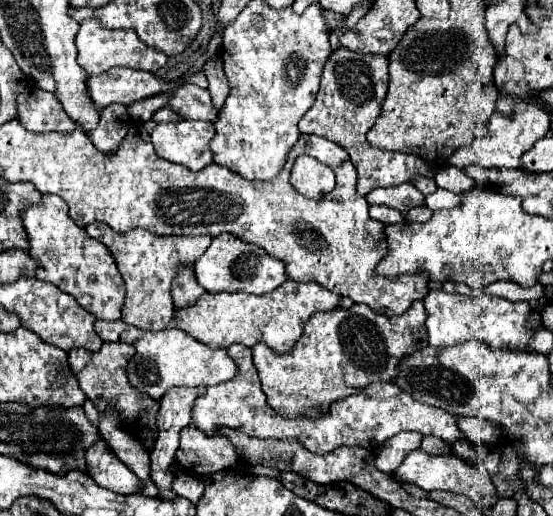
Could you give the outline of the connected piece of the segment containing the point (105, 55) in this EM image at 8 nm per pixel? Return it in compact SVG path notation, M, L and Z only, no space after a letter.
M89 17L89 19L81 21L75 43L77 43L77 51L79 51L77 61L89 75L101 75L107 69L117 67L117 65L155 73L157 69L161 69L167 63L167 55L163 51L157 51L157 49L141 43L137 33L133 33L133 29L127 29L127 31L105 29L97 17Z

